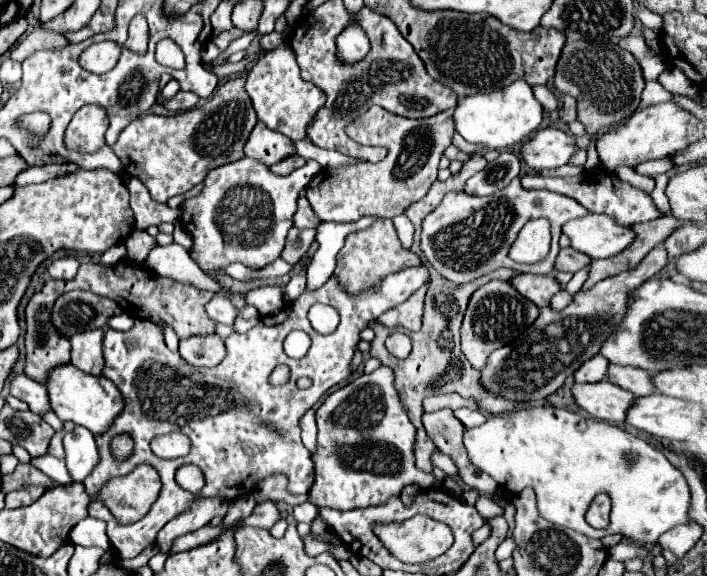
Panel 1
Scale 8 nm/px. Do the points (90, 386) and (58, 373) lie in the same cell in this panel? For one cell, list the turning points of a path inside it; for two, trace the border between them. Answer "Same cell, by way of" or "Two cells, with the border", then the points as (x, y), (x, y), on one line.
Same cell, by way of (88, 390)

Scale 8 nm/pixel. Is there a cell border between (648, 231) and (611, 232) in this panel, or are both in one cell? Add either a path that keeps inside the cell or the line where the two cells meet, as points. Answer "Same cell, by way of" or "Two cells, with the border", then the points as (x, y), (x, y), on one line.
Two cells, with the border (592, 259), (612, 258), (613, 256), (616, 256), (617, 254), (624, 252), (636, 240), (636, 231), (633, 227)

